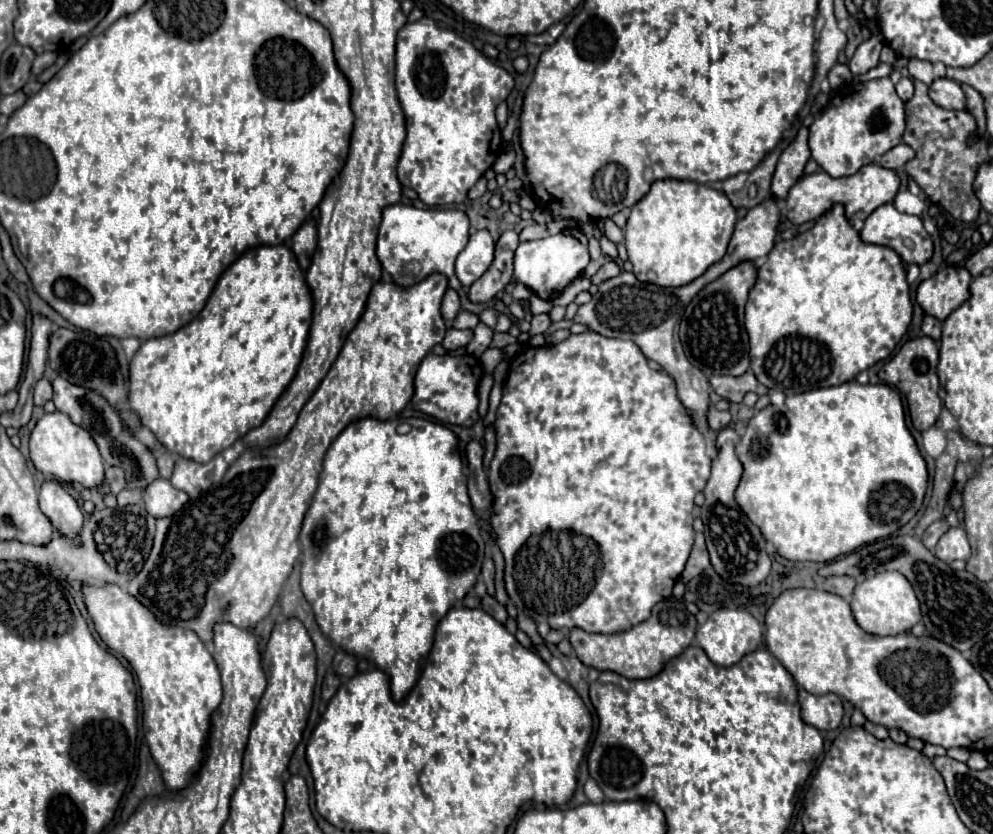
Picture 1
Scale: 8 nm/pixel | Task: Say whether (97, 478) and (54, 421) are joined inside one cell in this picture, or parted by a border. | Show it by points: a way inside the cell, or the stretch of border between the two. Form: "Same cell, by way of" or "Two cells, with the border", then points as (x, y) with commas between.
Same cell, by way of (69, 456)

